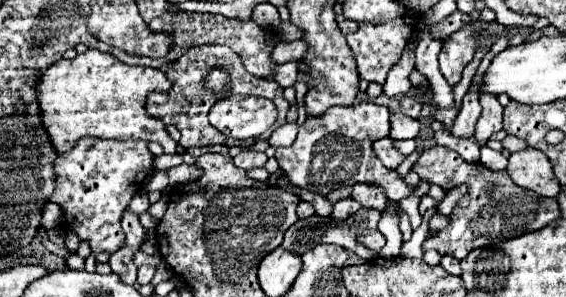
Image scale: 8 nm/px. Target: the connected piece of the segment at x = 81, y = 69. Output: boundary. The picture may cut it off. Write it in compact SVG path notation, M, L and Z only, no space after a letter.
M89 49L71 61L61 59L51 65L39 79L37 101L43 127L59 153L71 151L81 137L157 141L165 153L175 153L177 143L165 131L163 121L145 113L147 95L167 89L171 89L171 83L159 69L131 67L109 53Z

